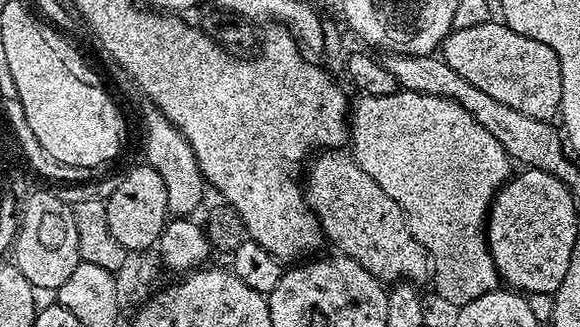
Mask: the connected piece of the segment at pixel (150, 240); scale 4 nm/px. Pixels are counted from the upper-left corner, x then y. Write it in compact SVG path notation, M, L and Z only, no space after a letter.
M146 165L135 167L124 174L120 185L106 201L109 233L121 241L125 250L150 252L158 244L164 227L167 226L167 198L165 197L165 181L161 181L161 173Z

